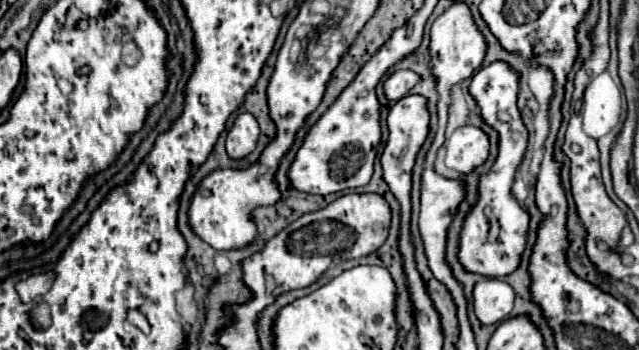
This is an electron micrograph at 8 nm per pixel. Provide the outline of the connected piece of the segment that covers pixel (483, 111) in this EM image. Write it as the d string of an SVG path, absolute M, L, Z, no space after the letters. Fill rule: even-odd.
M492 63L488 67L482 67L468 87L470 95L474 97L480 117L486 125L490 125L494 131L498 131L498 157L492 165L492 169L484 175L480 175L478 181L478 201L482 207L474 207L474 223L466 223L466 235L460 233L460 247L458 247L458 261L462 267L470 273L478 273L484 277L504 277L512 273L518 263L520 255L526 245L526 231L528 231L528 213L514 201L510 195L510 185L514 181L514 173L524 157L528 131L520 119L520 113L516 109L516 95L518 95L518 75L506 65L506 63ZM484 207L490 207L494 217L500 225L500 235L496 241L488 241L490 221L484 215Z

